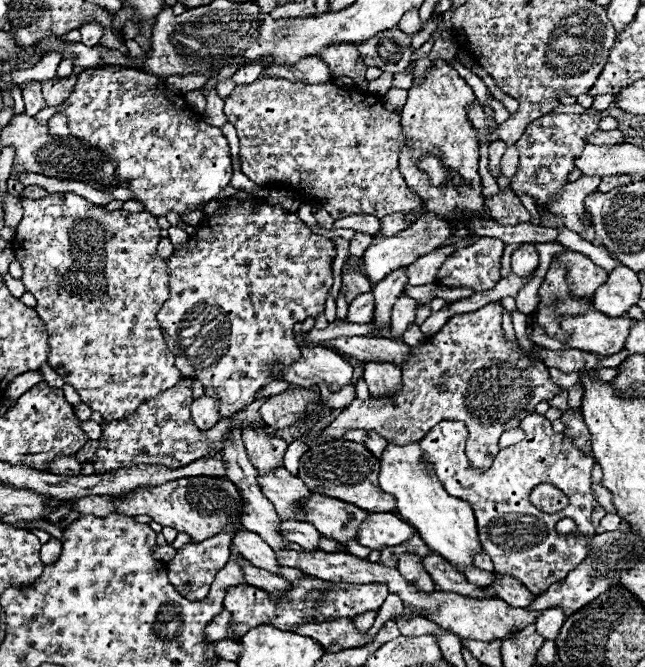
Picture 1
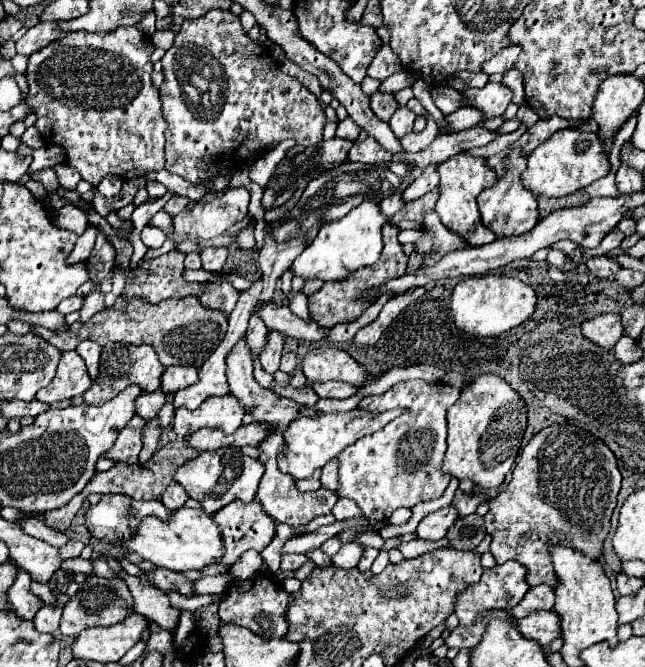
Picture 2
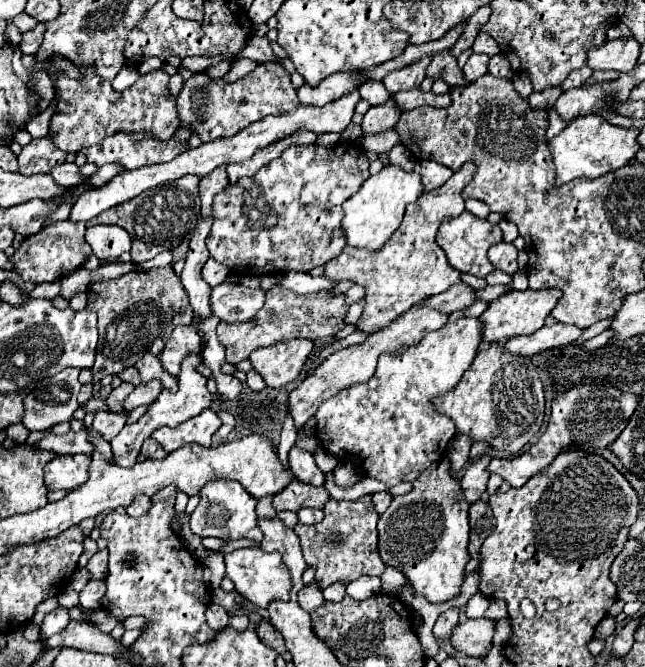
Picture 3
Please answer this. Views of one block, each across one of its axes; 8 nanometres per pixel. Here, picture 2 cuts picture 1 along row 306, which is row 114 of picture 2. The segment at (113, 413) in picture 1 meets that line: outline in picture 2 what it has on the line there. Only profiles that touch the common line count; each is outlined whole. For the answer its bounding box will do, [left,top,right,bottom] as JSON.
[26,28,166,186]

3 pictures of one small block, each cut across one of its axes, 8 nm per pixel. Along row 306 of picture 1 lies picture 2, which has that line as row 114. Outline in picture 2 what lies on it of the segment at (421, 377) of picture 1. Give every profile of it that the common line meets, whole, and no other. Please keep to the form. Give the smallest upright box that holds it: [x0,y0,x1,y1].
[462,82,512,120]

